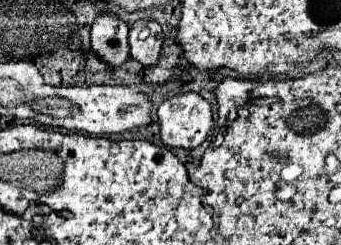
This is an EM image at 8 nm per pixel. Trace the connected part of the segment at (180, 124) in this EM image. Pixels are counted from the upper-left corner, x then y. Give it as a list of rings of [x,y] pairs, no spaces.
[[[196,92],[178,94],[158,108],[160,138],[168,148],[200,146],[214,124],[210,104]]]

